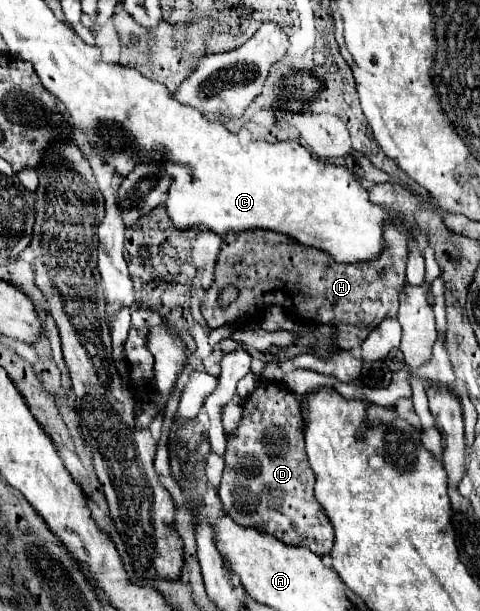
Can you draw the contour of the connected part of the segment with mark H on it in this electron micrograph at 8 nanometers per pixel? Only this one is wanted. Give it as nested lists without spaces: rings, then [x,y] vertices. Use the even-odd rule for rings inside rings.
[[[393,225],[385,227],[385,239],[391,245],[385,249],[387,253],[381,253],[381,257],[373,261],[373,265],[337,265],[327,253],[309,249],[277,231],[229,231],[223,235],[213,283],[201,301],[201,315],[209,329],[217,329],[223,325],[235,325],[249,315],[253,317],[253,309],[263,311],[271,305],[281,305],[303,321],[333,325],[339,349],[357,347],[383,319],[397,317],[399,291],[405,285],[409,251],[403,235],[393,229]],[[225,285],[235,285],[239,289],[237,301],[229,307],[219,305],[219,291]],[[289,289],[317,289],[317,293],[289,293]],[[297,297],[303,297],[307,305]]]

